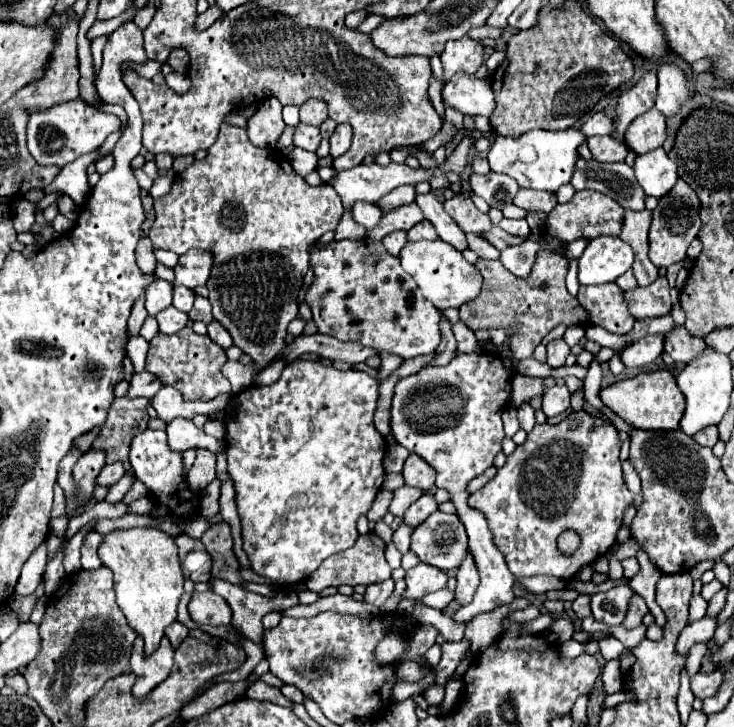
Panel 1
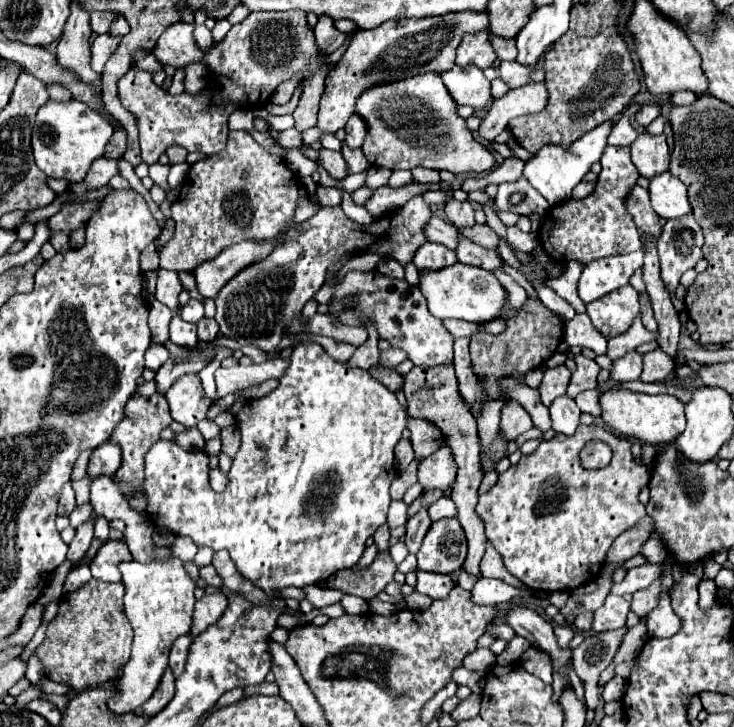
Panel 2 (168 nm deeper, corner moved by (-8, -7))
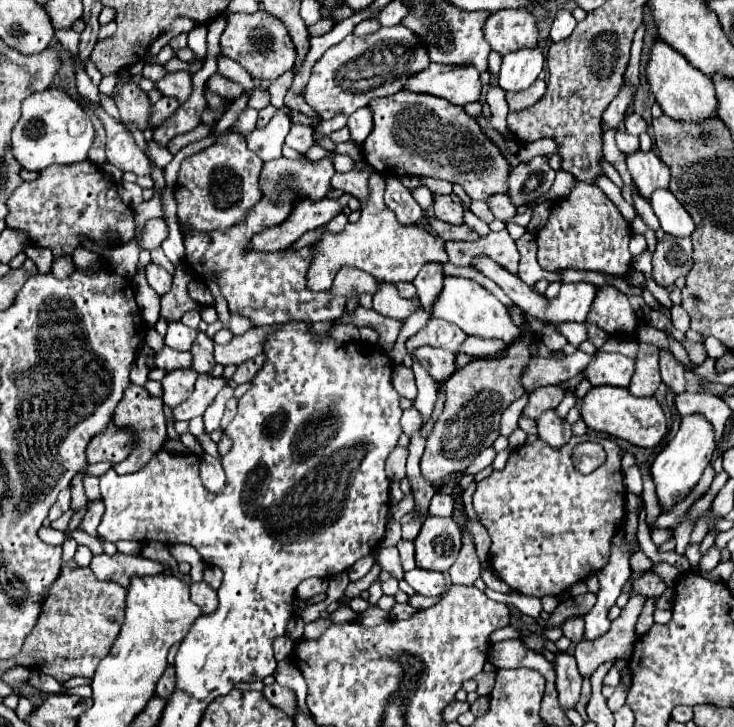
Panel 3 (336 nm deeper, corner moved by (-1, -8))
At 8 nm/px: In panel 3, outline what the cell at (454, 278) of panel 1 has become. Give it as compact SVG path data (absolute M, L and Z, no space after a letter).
M445 277L445 287L433 303L433 317L455 323L461 331L465 331L465 335L475 335L481 339L501 339L507 345L521 335L521 329L513 323L507 307L491 291L471 279Z

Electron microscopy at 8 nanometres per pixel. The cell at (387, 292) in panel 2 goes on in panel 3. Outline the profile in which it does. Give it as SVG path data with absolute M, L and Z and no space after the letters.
M419 347L417 351L417 359L421 361L421 365L425 365L425 369L431 373L431 377L437 383L447 381L453 371L455 371L455 353L447 351L447 349L439 349L439 347Z

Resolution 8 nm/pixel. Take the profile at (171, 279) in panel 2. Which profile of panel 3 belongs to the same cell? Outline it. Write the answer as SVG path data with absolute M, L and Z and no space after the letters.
M149 263L145 271L147 271L149 285L151 285L159 295L165 295L165 293L169 291L169 285L171 285L171 275L169 275L163 267L159 267L159 265L155 265L155 263Z

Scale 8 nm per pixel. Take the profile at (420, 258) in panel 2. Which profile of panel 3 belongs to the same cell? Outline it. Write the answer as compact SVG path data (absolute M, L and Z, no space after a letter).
M433 263L433 265L425 265L425 269L421 269L421 273L415 277L413 285L417 287L417 295L421 301L423 311L431 317L431 307L435 303L435 299L439 297L441 289L443 289L443 273L441 273L441 263Z

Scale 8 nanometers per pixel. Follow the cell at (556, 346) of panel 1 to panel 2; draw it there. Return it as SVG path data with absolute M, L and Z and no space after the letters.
M562 364L562 366L548 368L548 370L544 372L542 384L540 384L540 388L538 388L544 406L550 406L554 398L558 398L558 396L562 396L562 394L566 392L566 386L568 386L568 382L570 382L570 376L572 376L572 372L570 372L564 364Z

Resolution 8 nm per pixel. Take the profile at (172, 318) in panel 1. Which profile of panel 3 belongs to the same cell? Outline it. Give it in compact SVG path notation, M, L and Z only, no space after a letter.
M183 323L169 325L167 335L165 335L165 345L169 345L171 349L177 349L177 351L189 351L193 341L197 339L197 333L199 333L199 329L189 329Z

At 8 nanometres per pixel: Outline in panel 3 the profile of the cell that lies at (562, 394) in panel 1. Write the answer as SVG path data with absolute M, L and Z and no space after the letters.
M553 409L545 411L537 419L537 437L553 449L559 449L571 439L571 425L565 419L559 419Z

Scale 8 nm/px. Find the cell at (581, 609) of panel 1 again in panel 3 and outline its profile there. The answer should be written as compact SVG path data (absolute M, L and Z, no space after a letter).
M573 617L573 619L567 619L561 627L563 635L571 641L571 643L579 643L583 639L583 619L581 617Z

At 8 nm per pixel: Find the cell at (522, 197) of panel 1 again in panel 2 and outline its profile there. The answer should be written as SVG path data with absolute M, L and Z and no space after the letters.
M506 158L496 170L492 170L486 178L490 178L492 184L502 184L502 182L516 182L522 176L524 160L520 158Z

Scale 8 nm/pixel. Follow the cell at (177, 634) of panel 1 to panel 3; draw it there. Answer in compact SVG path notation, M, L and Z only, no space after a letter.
M169 665L161 681L157 683L157 697L161 697L167 703L169 697L173 695L173 689L175 689L175 669Z

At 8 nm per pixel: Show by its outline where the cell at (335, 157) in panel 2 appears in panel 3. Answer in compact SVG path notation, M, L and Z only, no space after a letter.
M371 167L353 169L353 171L349 171L349 173L335 173L331 185L333 185L333 189L339 189L339 191L349 193L349 195L353 195L355 199L363 201L363 199L369 197L369 187L367 187L367 183L369 183L371 173L375 173Z

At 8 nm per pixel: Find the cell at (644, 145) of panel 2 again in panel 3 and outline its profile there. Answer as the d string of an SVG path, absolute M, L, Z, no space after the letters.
M637 151L633 155L627 157L627 167L629 173L641 193L641 197L645 197L647 201L651 199L655 189L667 189L669 187L669 167L665 163L661 163L661 159L657 157L655 151L643 153Z

